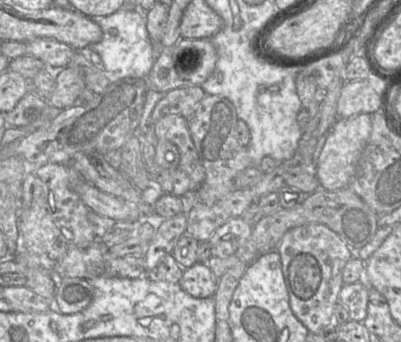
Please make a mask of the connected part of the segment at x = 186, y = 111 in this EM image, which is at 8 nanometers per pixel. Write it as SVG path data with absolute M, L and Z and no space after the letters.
M201 86L181 87L165 93L153 109L151 123L166 115L189 117L206 95Z

